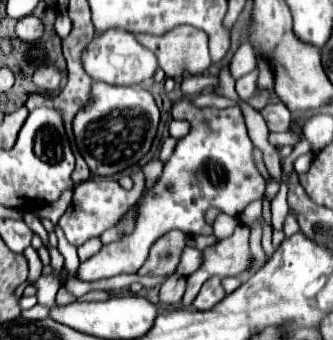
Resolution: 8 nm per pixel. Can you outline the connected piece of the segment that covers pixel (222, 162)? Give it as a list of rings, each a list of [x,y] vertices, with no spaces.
[[[182,100],[182,102],[174,104],[172,114],[176,118],[180,118],[180,120],[184,120],[184,118],[190,120],[192,128],[190,128],[188,136],[184,136],[184,138],[178,140],[178,144],[176,144],[170,160],[164,164],[164,172],[162,172],[160,180],[142,198],[134,232],[128,234],[128,236],[124,236],[124,238],[120,238],[118,242],[102,246],[102,250],[98,254],[94,254],[86,262],[82,262],[80,268],[78,268],[80,280],[92,282],[92,280],[110,278],[110,276],[116,276],[116,274],[128,274],[128,270],[136,272],[146,262],[150,244],[154,244],[154,240],[158,240],[158,236],[164,236],[170,230],[182,230],[184,234],[212,234],[212,226],[208,226],[204,222],[204,212],[208,208],[214,206],[214,208],[220,208],[228,216],[240,216],[242,210],[250,202],[262,198],[266,180],[260,174],[260,170],[256,168],[256,162],[254,162],[254,144],[248,138],[244,116],[242,116],[240,108],[224,108],[220,110],[216,110],[216,108],[190,108],[188,102]]]

